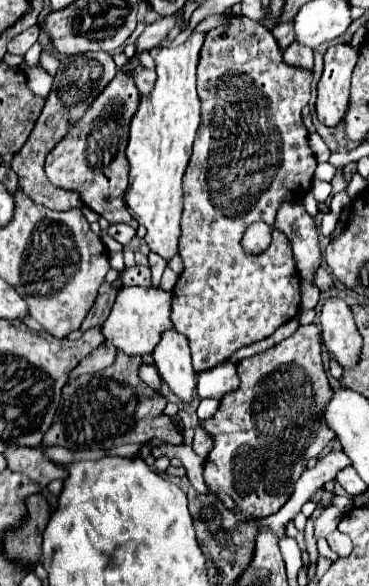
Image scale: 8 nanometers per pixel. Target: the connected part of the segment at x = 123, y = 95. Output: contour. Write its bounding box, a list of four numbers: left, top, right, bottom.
[45,16,177,228]

